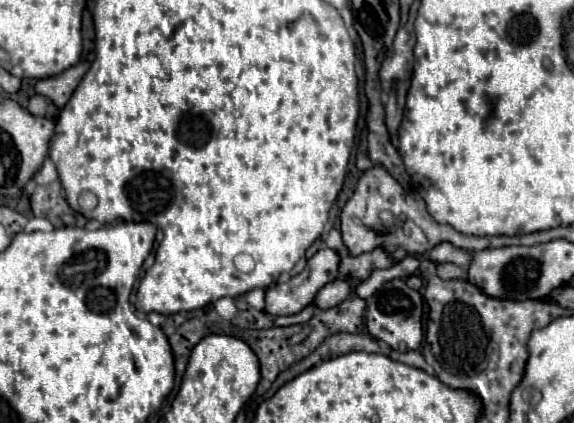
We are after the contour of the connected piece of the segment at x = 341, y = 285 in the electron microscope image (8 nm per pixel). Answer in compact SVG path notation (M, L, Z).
M336 279L332 283L326 283L320 293L316 295L314 303L320 307L320 309L330 309L330 307L336 307L338 303L346 301L352 293L352 287L346 279Z

